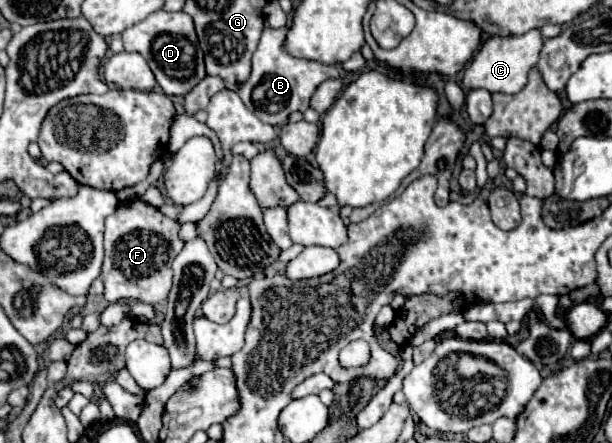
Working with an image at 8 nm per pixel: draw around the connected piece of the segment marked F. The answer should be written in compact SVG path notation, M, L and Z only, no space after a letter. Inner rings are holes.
M140 199L122 203L116 213L106 219L104 265L100 279L108 303L134 299L148 305L162 305L166 301L172 287L172 259L184 247L178 239L178 227L176 221Z

